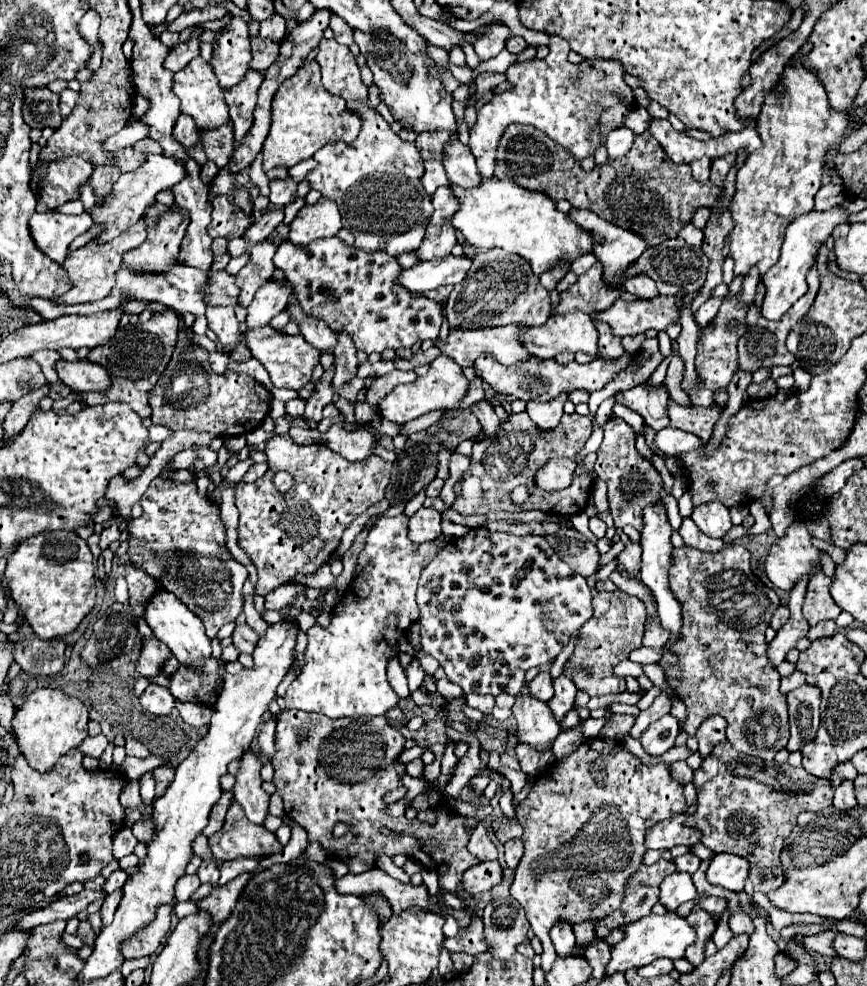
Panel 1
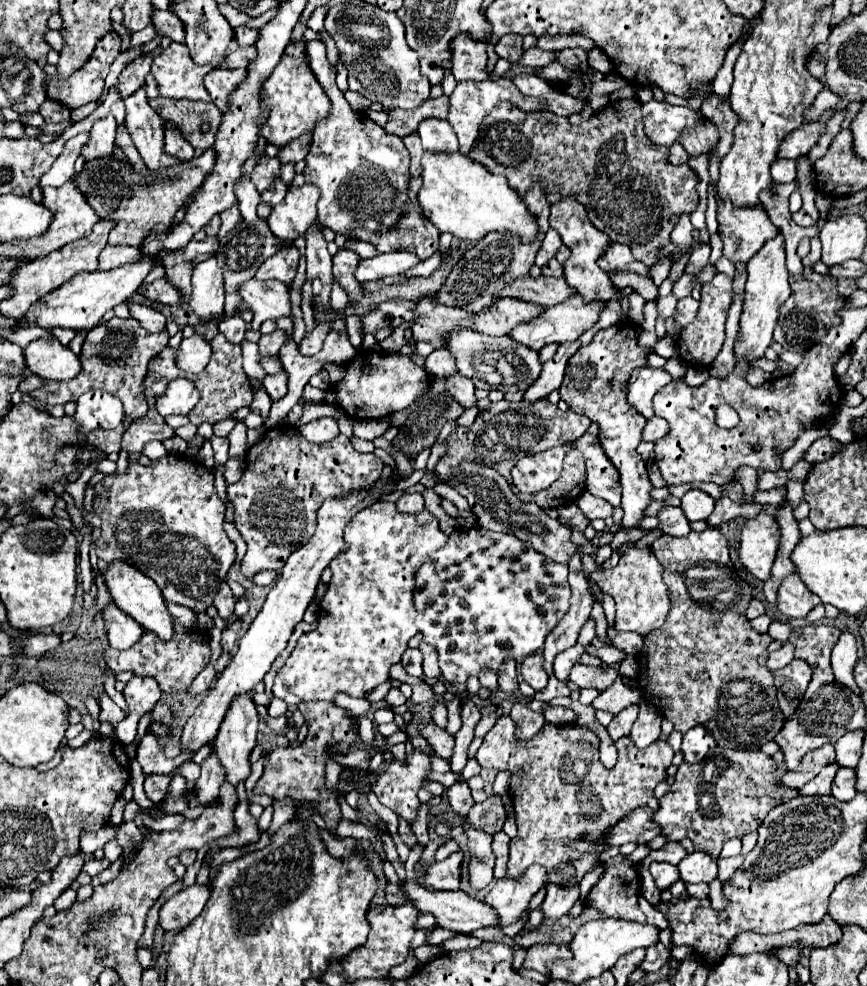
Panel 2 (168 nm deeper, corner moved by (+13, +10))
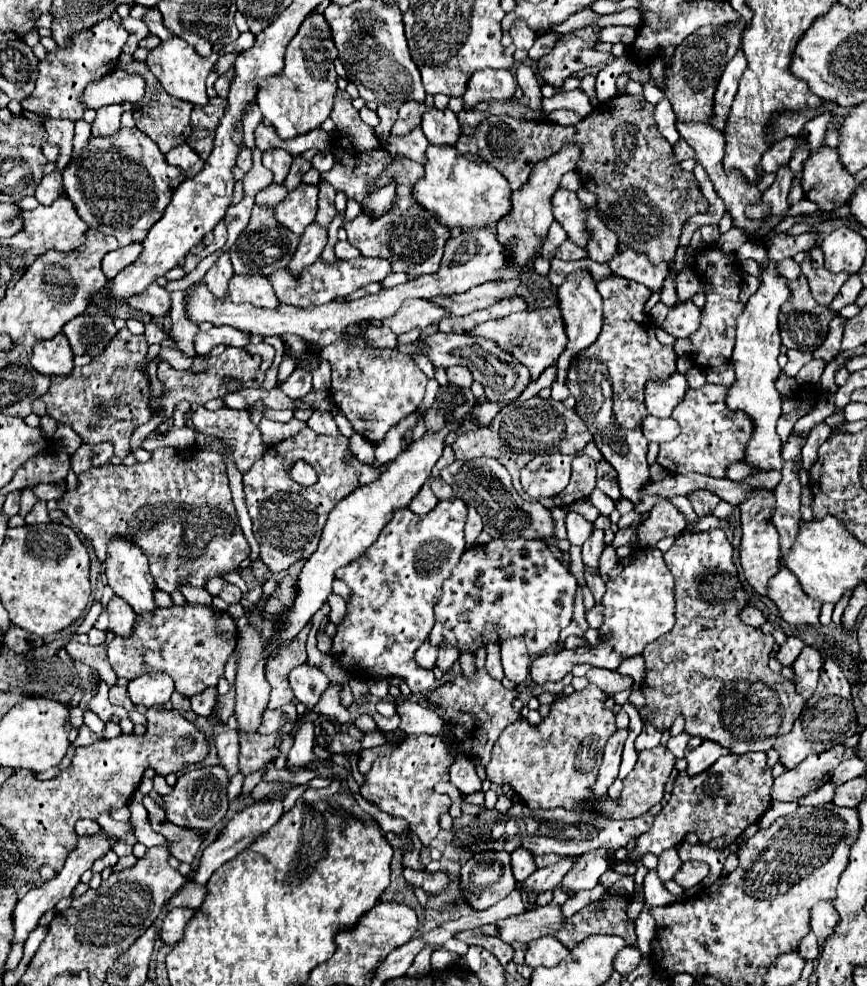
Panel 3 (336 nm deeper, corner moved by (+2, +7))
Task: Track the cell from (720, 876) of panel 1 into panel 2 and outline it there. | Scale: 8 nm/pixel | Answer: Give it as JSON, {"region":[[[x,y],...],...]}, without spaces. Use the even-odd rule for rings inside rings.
{"region":[[[692,852],[678,864],[680,880],[684,884],[696,884],[696,882],[712,882],[718,876],[716,860],[712,860],[704,852]]]}

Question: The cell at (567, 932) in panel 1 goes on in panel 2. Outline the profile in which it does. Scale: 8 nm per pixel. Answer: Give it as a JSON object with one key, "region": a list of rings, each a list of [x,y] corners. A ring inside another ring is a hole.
{"region":[[[548,884],[548,894],[542,902],[542,910],[544,916],[552,916],[552,918],[560,918],[564,914],[568,914],[568,910],[574,906],[574,902],[580,896],[578,884],[574,886],[560,886],[560,884]]]}

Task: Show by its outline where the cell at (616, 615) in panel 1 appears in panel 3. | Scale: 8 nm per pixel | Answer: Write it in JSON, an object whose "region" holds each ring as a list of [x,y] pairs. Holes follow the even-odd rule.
{"region":[[[594,667],[585,675],[591,683],[595,683],[605,695],[615,695],[619,691],[631,689],[634,681],[630,676],[619,675],[615,670]]]}

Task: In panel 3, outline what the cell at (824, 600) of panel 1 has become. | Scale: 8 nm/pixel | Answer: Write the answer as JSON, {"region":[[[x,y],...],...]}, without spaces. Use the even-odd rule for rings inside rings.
{"region":[[[785,567],[771,577],[767,595],[779,607],[781,617],[791,625],[817,625],[821,603],[813,601],[801,587],[795,575]]]}

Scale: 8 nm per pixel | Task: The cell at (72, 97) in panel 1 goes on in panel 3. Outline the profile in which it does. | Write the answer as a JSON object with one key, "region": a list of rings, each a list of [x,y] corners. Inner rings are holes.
{"region":[[[47,119],[43,127],[49,133],[49,143],[57,143],[61,147],[61,155],[57,159],[57,169],[67,167],[67,161],[71,161],[71,149],[73,149],[73,121],[69,119]]]}

